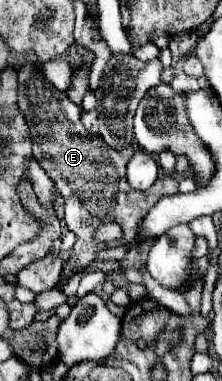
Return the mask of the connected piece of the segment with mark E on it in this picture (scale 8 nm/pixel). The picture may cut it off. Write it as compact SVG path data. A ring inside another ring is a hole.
M23 65L19 71L19 109L27 119L31 141L33 141L33 157L45 169L45 173L53 179L55 189L63 195L65 201L65 223L67 229L75 233L77 241L71 249L71 257L75 259L75 267L67 273L61 283L65 285L75 273L89 267L99 253L93 243L93 231L99 223L117 221L124 232L126 243L139 240L139 225L149 209L165 195L179 193L177 179L169 173L161 175L153 187L147 191L133 189L125 179L125 163L131 159L129 151L115 151L109 147L99 135L93 135L79 121L81 107L69 101L65 93L59 93L51 83L45 81L37 65Z

